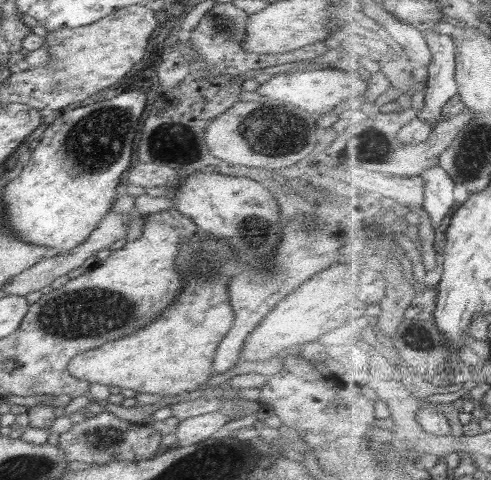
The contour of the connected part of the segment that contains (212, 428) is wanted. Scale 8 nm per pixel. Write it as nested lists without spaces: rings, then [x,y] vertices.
[[[220,412],[200,414],[181,420],[176,427],[174,436],[178,440],[178,446],[190,446],[202,442],[206,438],[215,436],[217,432],[231,419]]]

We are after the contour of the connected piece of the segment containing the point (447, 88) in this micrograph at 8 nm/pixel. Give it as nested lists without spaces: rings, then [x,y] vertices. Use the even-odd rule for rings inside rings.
[[[427,31],[426,40],[433,50],[430,64],[426,105],[420,110],[419,118],[432,123],[434,128],[444,119],[444,107],[459,94],[457,81],[458,45],[454,36]]]

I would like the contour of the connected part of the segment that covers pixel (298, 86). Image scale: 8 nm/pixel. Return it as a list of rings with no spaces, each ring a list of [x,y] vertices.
[[[320,68],[320,70],[300,70],[298,72],[288,71],[286,73],[279,73],[273,75],[274,78],[268,79],[261,84],[256,92],[260,96],[267,96],[269,102],[285,102],[296,107],[297,110],[308,110],[310,114],[318,114],[314,116],[326,122],[330,113],[344,98],[360,98],[368,92],[368,82],[364,82],[364,79],[360,77],[360,74],[350,74],[350,72],[344,72],[342,70],[332,70],[330,68]]]

